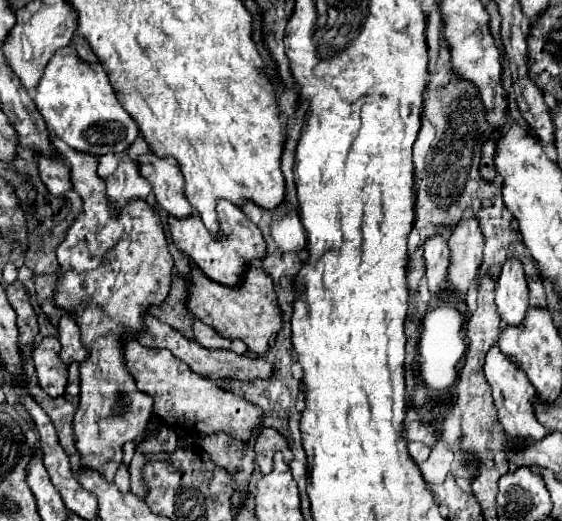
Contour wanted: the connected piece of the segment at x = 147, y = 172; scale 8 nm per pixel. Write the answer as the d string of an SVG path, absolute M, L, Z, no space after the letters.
M140 155L140 173L152 183L158 205L172 217L186 219L194 213L186 195L184 179L174 159L160 159L156 155Z

